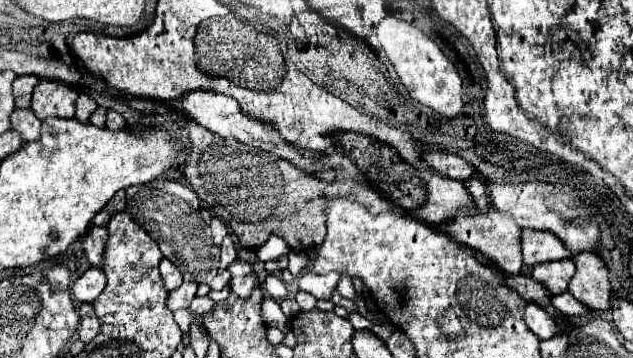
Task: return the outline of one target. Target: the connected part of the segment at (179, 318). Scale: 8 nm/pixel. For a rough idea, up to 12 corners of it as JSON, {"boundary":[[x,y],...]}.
{"boundary":[[189,309],[174,311],[183,336],[189,331],[189,323],[196,319],[202,325],[201,317],[190,313]]}

